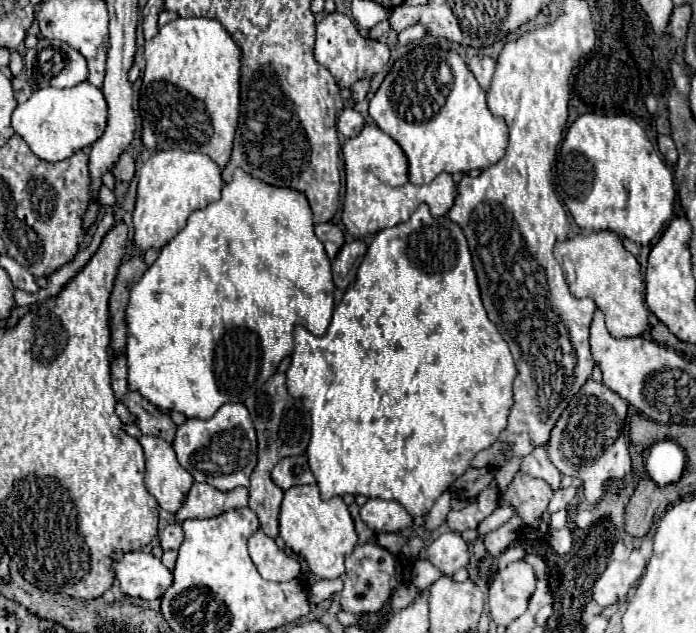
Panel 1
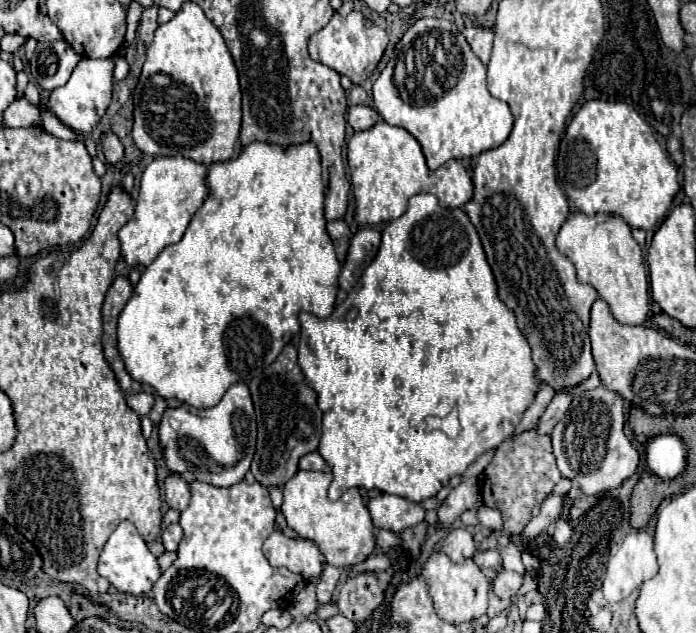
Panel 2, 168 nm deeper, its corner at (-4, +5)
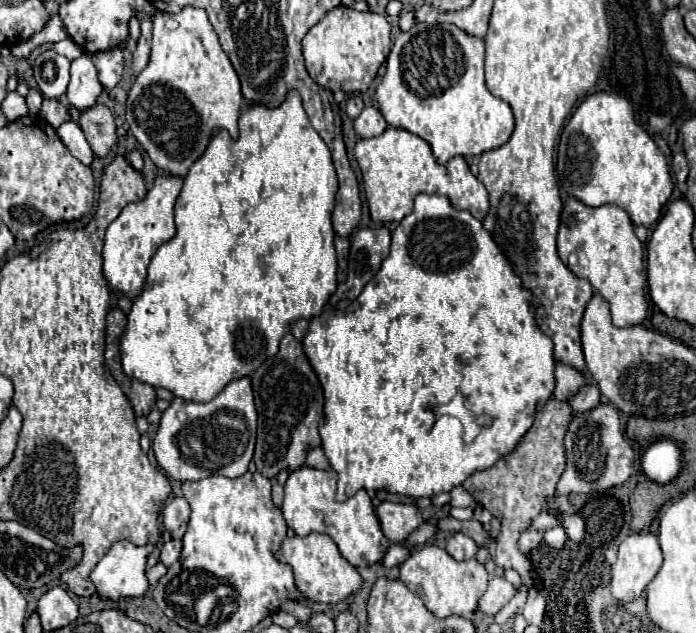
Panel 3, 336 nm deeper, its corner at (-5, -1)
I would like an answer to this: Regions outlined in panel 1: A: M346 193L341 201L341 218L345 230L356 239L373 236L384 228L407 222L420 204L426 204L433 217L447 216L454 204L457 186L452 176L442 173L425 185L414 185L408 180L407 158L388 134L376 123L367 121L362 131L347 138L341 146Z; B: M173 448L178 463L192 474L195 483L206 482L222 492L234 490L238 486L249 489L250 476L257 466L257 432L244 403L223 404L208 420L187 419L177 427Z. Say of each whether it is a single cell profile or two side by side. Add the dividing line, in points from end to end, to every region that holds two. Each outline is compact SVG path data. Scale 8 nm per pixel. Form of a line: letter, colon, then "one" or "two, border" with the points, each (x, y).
A: one
B: one

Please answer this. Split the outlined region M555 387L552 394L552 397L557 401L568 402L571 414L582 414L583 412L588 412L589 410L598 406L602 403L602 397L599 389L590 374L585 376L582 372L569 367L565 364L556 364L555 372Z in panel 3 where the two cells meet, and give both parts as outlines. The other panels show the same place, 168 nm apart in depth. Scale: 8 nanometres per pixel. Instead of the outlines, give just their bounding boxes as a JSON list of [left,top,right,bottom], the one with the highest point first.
[[552,363,594,402],[568,384,602,414]]

